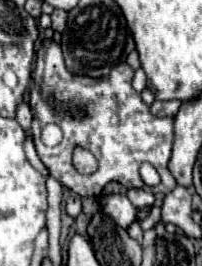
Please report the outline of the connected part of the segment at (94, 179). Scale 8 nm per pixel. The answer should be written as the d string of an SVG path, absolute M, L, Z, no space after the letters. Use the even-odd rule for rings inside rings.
M43 40L43 46L37 52L35 70L29 84L29 106L33 112L33 142L39 158L49 168L51 176L79 196L97 196L109 182L119 182L125 188L141 188L147 192L169 194L177 182L171 176L167 164L171 158L173 146L173 118L157 118L151 114L151 108L141 100L131 86L133 68L123 62L117 64L109 76L89 78L75 76L63 64L61 48L53 40ZM45 124L57 124L63 130L63 140L55 148L47 148L41 142L41 130ZM75 148L85 148L93 152L99 162L95 174L83 176L73 164L71 156ZM141 162L149 162L161 176L159 186L145 186L139 178Z

